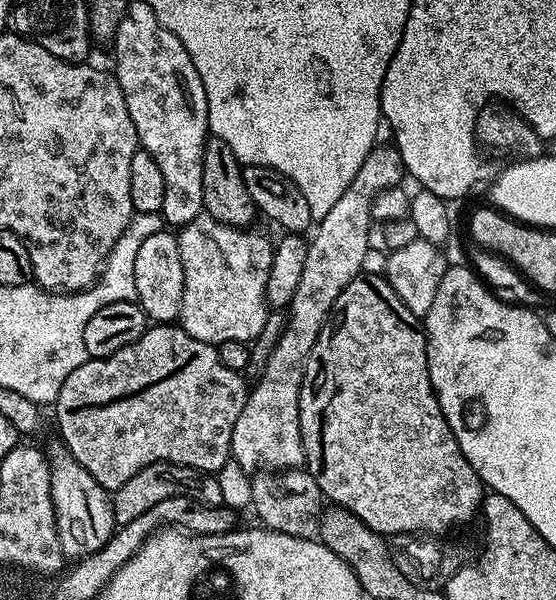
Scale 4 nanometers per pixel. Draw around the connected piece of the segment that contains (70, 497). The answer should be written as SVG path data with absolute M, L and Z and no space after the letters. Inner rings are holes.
M56 442L52 452L47 453L50 470L50 498L54 502L54 518L60 555L75 562L83 556L94 554L110 542L118 525L112 513L109 489L103 488L70 454L63 443Z

